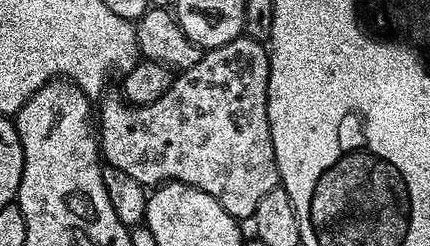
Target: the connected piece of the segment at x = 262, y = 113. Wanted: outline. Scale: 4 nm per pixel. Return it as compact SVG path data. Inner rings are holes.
M241 34L234 41L228 42L219 48L211 48L203 51L200 62L191 68L183 68L177 73L172 82L172 86L164 94L164 98L156 98L156 102L151 104L127 104L121 95L106 94L101 97L102 109L96 112L96 135L100 145L100 156L109 167L124 170L136 182L147 186L157 186L165 184L171 180L196 186L204 190L204 194L212 194L228 214L232 214L234 219L239 222L246 222L251 219L256 210L256 202L268 194L268 190L279 187L280 177L276 166L276 150L272 146L272 130L268 122L268 78L270 77L270 54L267 45L261 40L254 40L251 36Z

